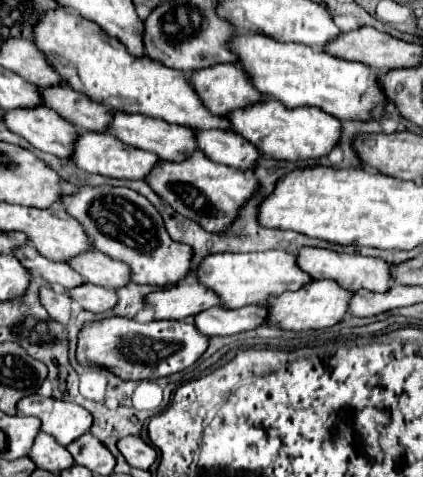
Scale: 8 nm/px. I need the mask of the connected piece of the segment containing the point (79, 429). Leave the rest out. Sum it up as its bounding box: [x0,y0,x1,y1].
[18,394,92,446]

